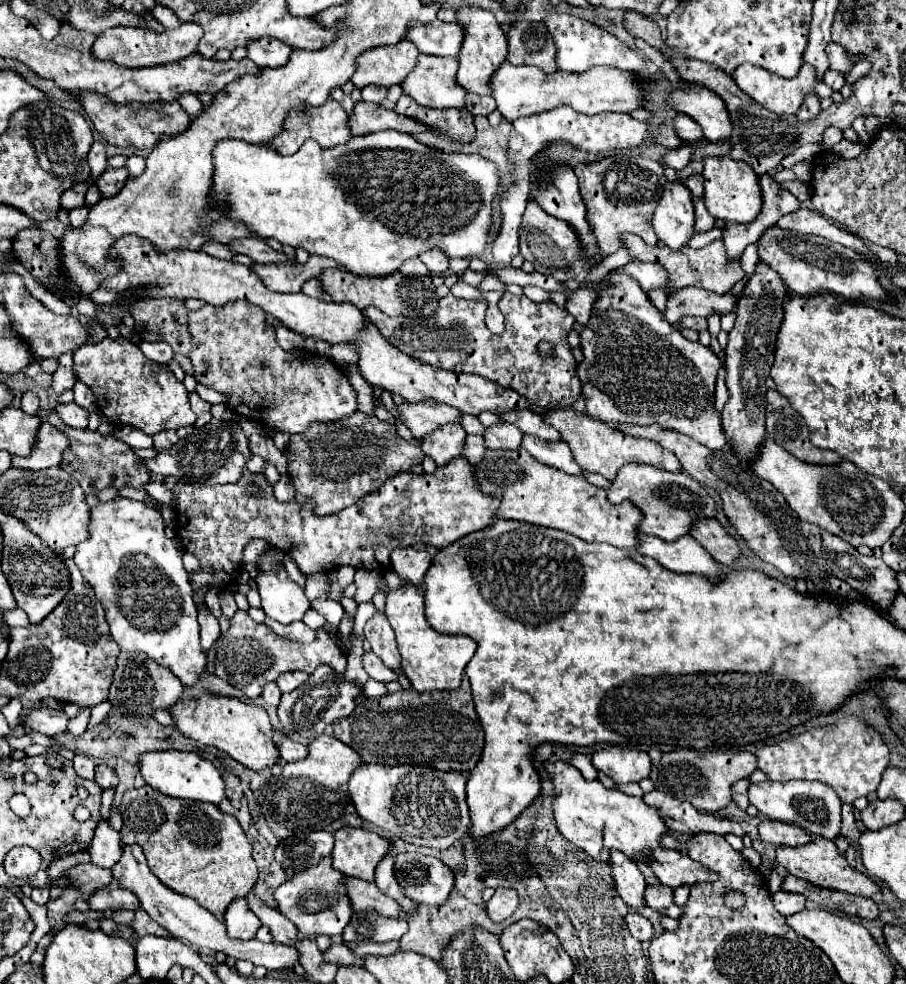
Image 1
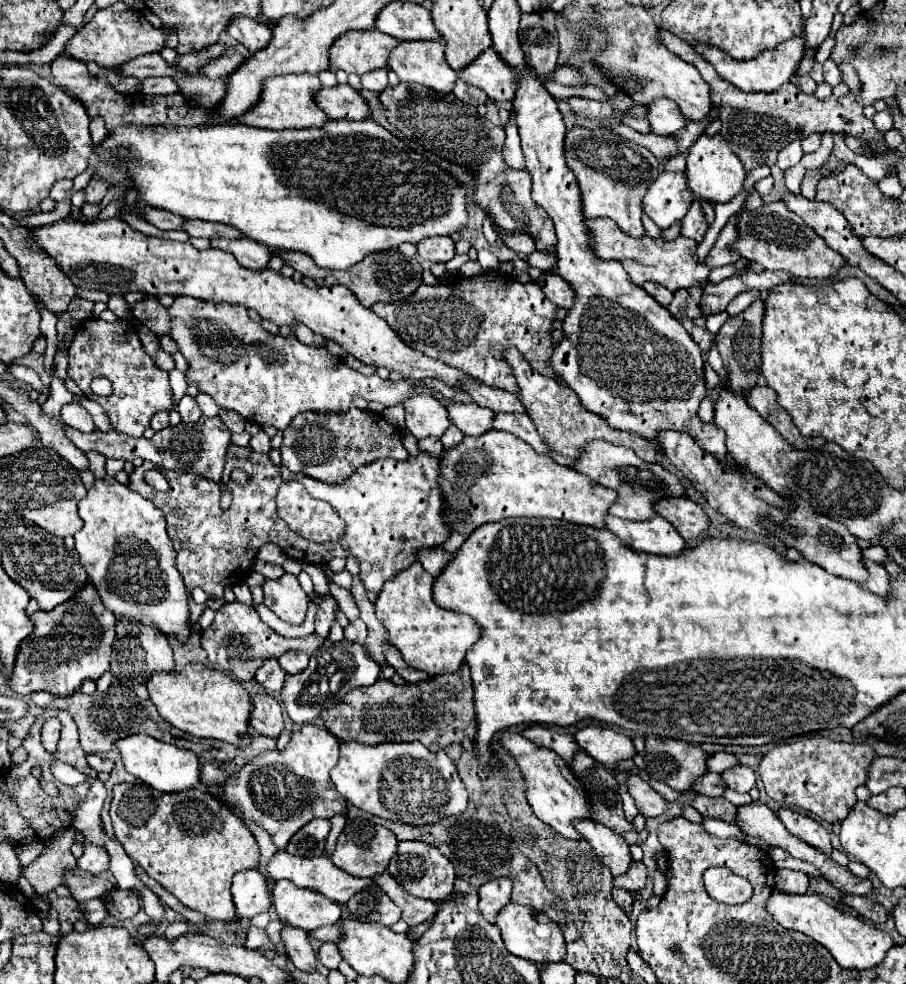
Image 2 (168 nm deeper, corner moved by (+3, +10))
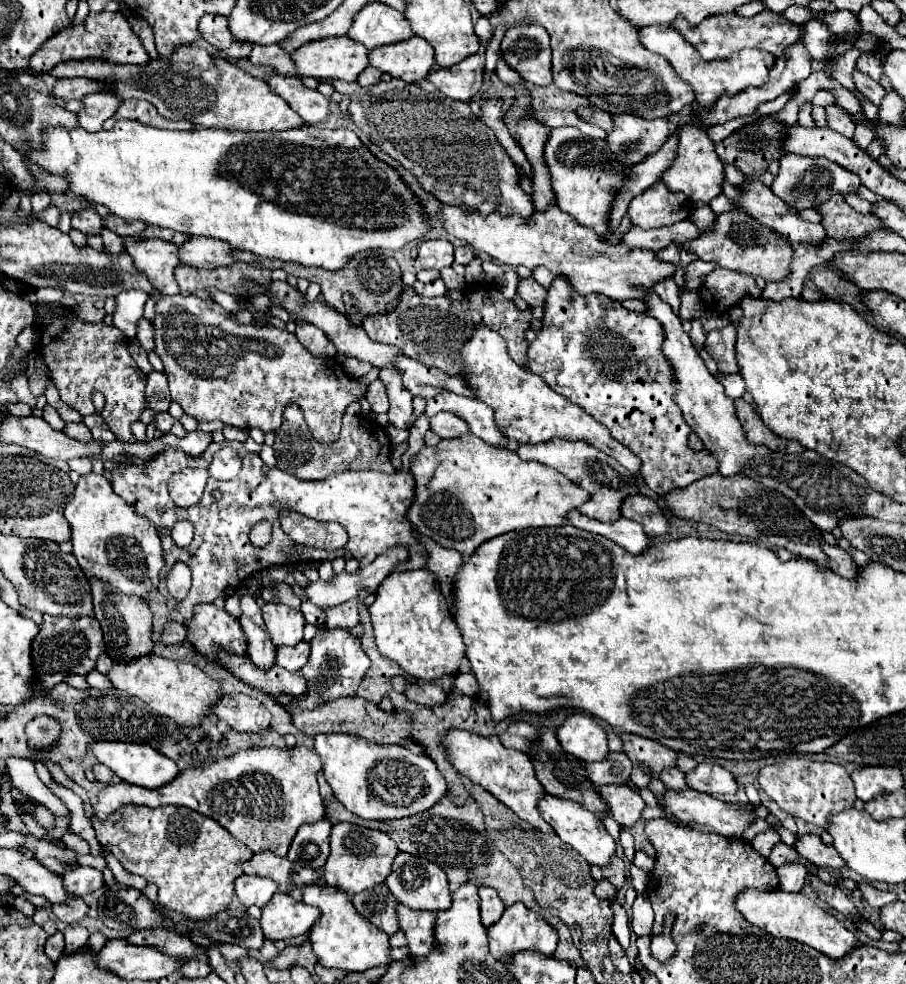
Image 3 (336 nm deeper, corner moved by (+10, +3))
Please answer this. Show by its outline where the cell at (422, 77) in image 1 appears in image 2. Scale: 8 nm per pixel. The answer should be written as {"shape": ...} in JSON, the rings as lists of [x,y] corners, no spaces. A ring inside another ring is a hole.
{"shape":[[[401,41],[389,59],[399,81],[417,83],[439,93],[451,93],[457,73],[445,61],[445,43],[439,41]]]}

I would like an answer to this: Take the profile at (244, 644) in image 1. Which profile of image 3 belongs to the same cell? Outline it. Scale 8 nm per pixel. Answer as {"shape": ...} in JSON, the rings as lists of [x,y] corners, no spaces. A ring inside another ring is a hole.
{"shape":[[[196,604],[192,618],[186,620],[184,626],[188,632],[186,640],[190,640],[194,648],[212,662],[218,662],[220,648],[228,654],[248,654],[248,644],[240,622],[214,604]]]}

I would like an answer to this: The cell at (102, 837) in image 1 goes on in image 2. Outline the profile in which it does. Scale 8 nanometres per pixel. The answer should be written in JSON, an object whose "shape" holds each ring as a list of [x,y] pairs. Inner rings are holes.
{"shape":[[[85,845],[85,853],[79,859],[79,869],[87,873],[101,873],[109,869],[109,853],[99,845]]]}

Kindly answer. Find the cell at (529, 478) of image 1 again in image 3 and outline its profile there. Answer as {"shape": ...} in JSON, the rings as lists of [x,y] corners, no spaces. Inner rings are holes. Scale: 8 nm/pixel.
{"shape":[[[472,434],[440,440],[434,448],[424,446],[410,460],[410,472],[416,482],[416,494],[406,518],[410,518],[412,526],[420,534],[426,534],[440,546],[458,550],[460,554],[472,554],[480,544],[512,530],[560,526],[564,524],[564,518],[570,510],[588,500],[588,494],[580,486],[574,486],[568,478],[564,478],[550,466],[534,460],[524,462],[516,456],[516,452],[490,446]]]}

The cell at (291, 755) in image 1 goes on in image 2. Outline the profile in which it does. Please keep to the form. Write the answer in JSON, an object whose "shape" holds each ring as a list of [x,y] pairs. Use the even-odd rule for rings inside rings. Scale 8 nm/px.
{"shape":[[[257,693],[253,695],[253,713],[251,713],[251,727],[265,737],[277,739],[285,729],[283,711],[279,701],[273,695]]]}

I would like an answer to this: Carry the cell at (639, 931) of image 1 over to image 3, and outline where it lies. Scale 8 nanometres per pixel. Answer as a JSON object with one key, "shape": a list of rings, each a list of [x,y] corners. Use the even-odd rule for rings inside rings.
{"shape":[[[598,880],[596,886],[594,886],[594,894],[598,898],[604,898],[604,900],[612,900],[612,896],[616,894],[616,888],[610,884],[610,882],[604,882],[604,880]]]}

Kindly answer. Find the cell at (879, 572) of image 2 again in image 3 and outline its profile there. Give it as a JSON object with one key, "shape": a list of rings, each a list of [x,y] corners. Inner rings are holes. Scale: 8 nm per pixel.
{"shape":[[[822,544],[822,550],[828,558],[828,566],[838,572],[840,576],[844,578],[854,578],[856,576],[856,564],[852,562],[852,558],[846,554],[846,550],[838,548],[838,546],[832,546],[832,544]]]}

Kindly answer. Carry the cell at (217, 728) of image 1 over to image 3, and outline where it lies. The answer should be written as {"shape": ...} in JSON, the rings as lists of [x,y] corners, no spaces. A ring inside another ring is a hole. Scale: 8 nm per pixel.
{"shape":[[[148,654],[148,658],[136,658],[136,662],[126,662],[126,664],[114,662],[112,668],[106,672],[106,676],[114,688],[140,698],[158,714],[168,716],[176,720],[180,726],[190,726],[190,728],[200,726],[202,718],[208,716],[210,706],[216,704],[218,698],[222,696],[218,682],[214,682],[194,664],[166,660],[156,654]]]}

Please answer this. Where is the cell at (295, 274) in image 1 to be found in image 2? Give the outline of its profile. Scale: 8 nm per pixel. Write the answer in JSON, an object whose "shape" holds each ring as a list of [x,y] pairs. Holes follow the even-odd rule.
{"shape":[[[211,239],[211,247],[235,255],[235,259],[251,271],[267,269],[271,261],[271,249],[251,239]]]}

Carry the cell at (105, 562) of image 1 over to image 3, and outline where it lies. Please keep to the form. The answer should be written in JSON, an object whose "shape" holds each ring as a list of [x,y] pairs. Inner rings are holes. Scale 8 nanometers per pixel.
{"shape":[[[90,472],[78,480],[74,500],[64,508],[64,516],[72,530],[74,556],[84,574],[112,584],[122,594],[150,598],[150,590],[158,586],[158,574],[164,566],[158,532],[148,518],[132,510],[112,490],[102,474]]]}

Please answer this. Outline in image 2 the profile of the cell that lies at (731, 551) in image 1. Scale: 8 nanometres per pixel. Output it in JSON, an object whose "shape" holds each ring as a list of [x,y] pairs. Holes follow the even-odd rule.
{"shape":[[[661,499],[655,505],[655,511],[665,517],[669,523],[675,525],[675,529],[683,535],[683,539],[691,541],[701,537],[703,533],[709,531],[711,521],[705,515],[705,511],[691,499]]]}

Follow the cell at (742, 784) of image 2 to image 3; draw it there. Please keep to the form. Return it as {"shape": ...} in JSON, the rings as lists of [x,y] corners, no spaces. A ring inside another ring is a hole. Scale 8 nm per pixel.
{"shape":[[[700,762],[694,770],[686,772],[686,782],[692,790],[706,792],[710,796],[734,794],[738,788],[734,776],[726,768],[712,762]]]}

